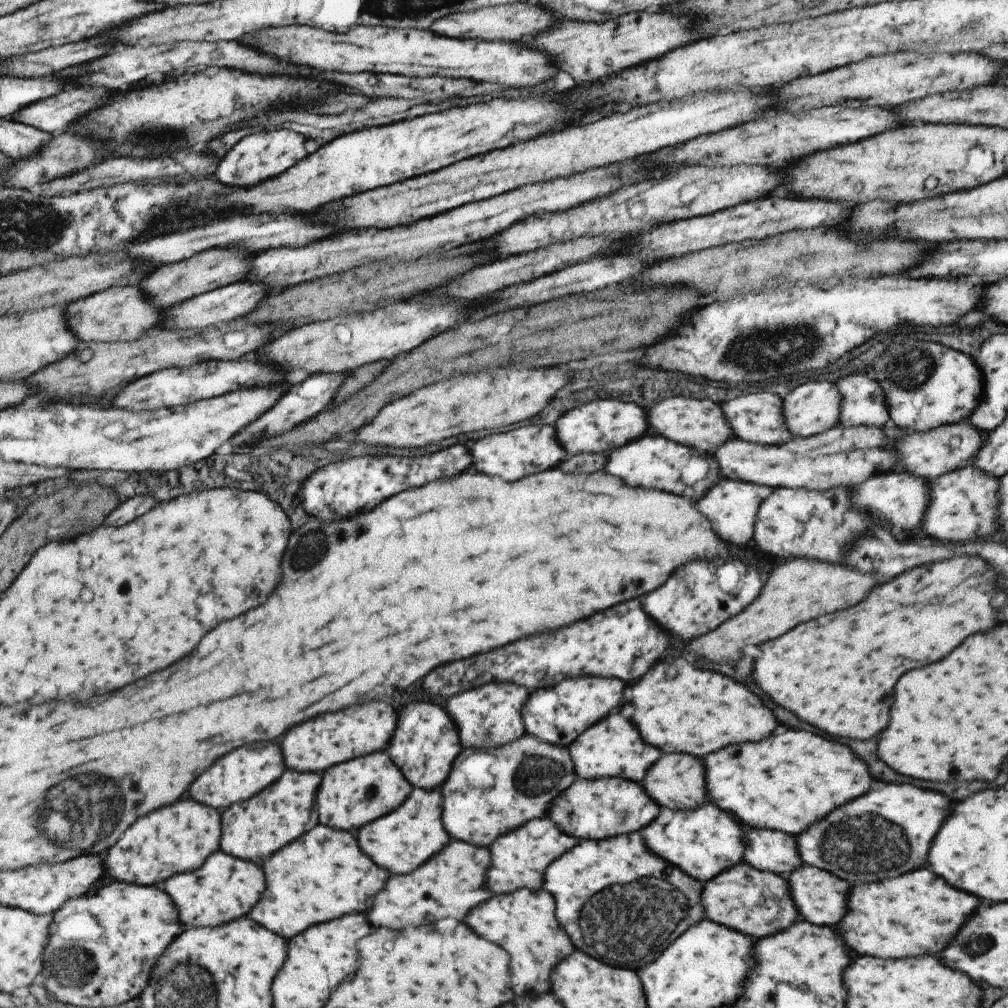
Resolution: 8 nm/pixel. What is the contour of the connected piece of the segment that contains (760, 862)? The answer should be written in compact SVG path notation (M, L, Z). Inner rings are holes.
M750 830L744 834L744 862L761 871L788 877L802 866L799 844L794 836L772 830Z

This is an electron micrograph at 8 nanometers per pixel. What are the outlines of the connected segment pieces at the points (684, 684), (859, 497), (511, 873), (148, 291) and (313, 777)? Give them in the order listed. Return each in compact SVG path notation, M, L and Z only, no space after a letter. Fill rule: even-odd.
M676 658L674 666L678 676L668 678L666 662L660 662L630 688L632 706L636 708L632 720L640 728L644 742L662 752L666 750L666 754L684 752L706 758L730 744L760 742L776 730L778 720L774 712L744 684L716 672L694 668L684 658Z
M896 470L890 473L880 473L869 478L866 482L850 488L853 505L858 508L865 508L869 513L876 516L884 516L886 522L892 526L900 526L904 530L910 530L918 526L924 518L924 512L931 503L931 488L926 477L913 475L904 470Z
M548 816L529 820L524 826L499 837L490 846L492 868L488 870L488 888L492 888L492 892L496 894L508 895L520 888L540 890L549 864L582 841L562 832Z
M212 248L212 250L206 250L206 252L200 252L200 254L192 256L190 260L184 260L184 262L177 262L154 270L150 276L145 276L139 282L138 287L152 300L154 306L168 308L168 306L174 306L174 304L184 302L188 298L194 298L196 294L210 292L214 288L228 286L232 282L244 280L244 272L248 272L244 252Z
M286 770L284 776L268 786L264 792L246 800L244 804L232 804L222 812L222 842L220 848L236 858L264 864L274 852L288 842L300 838L318 824L318 812L314 812L316 792L322 782L322 773L300 774Z

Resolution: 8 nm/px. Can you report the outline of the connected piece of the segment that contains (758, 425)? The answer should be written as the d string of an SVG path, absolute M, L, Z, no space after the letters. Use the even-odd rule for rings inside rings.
M770 392L741 394L739 398L721 404L735 436L739 439L761 445L782 445L788 442L793 434L788 430L783 415L783 398Z

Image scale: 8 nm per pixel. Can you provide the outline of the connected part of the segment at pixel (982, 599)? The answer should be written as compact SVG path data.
M954 556L912 568L872 588L856 606L800 624L784 636L762 644L762 658L754 664L754 680L776 704L826 734L834 738L870 740L888 726L894 684L904 672L942 660L970 634L990 632L998 624L996 610L990 606L996 592L996 572L978 556Z

